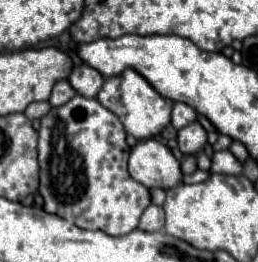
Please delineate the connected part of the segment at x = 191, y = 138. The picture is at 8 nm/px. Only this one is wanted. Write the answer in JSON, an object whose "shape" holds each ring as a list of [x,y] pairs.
{"shape":[[[193,121],[191,125],[187,125],[187,127],[183,127],[179,131],[177,143],[179,143],[179,149],[185,155],[195,155],[199,149],[205,147],[205,143],[207,143],[207,131],[201,127],[201,123]]]}

